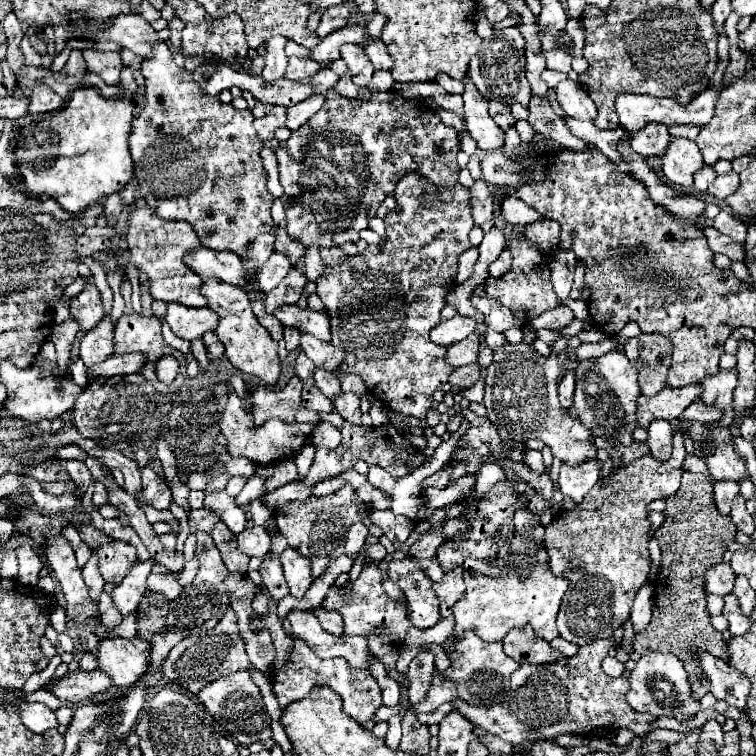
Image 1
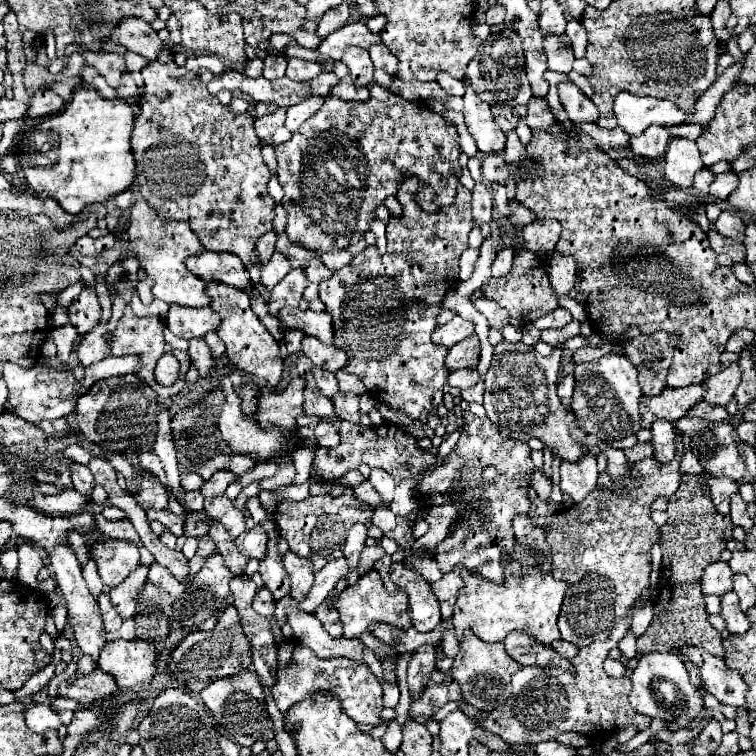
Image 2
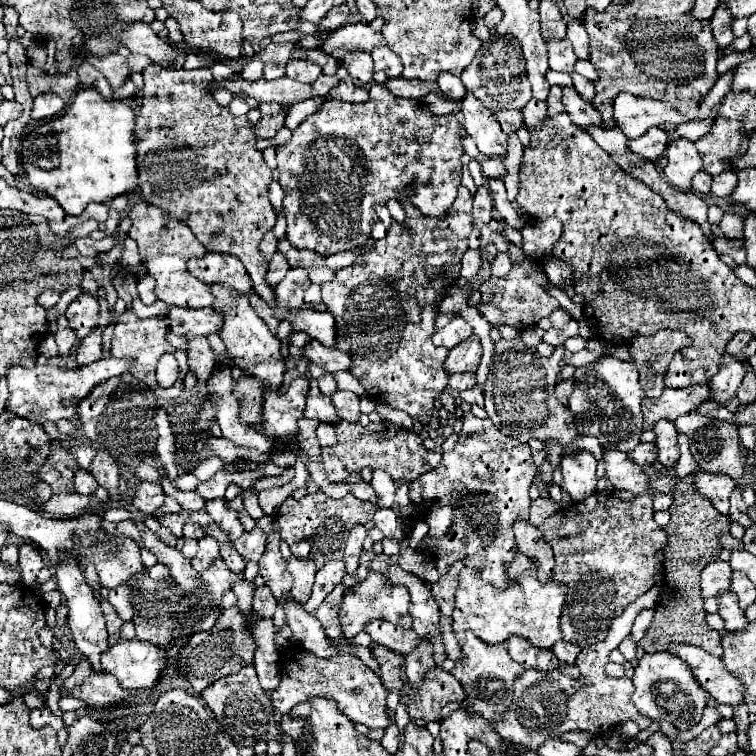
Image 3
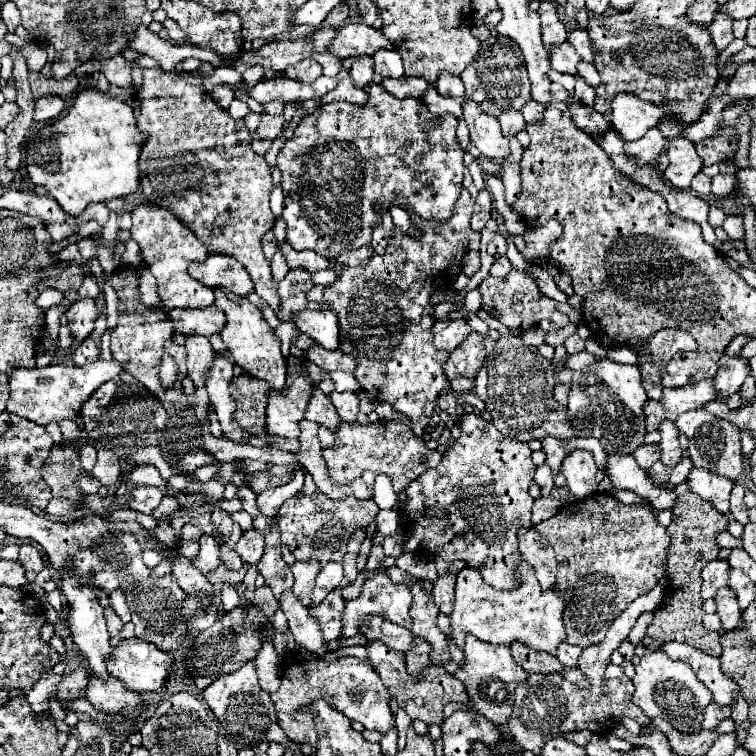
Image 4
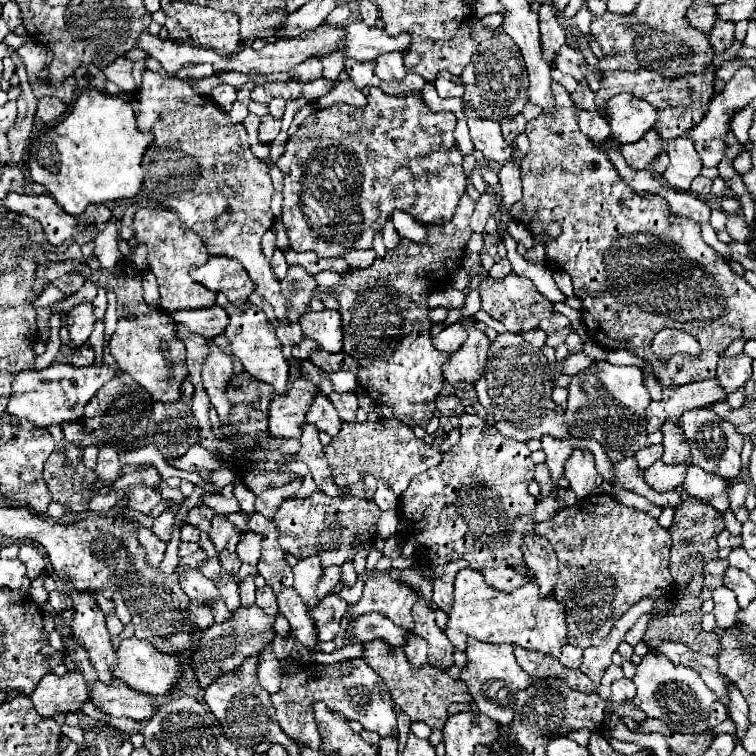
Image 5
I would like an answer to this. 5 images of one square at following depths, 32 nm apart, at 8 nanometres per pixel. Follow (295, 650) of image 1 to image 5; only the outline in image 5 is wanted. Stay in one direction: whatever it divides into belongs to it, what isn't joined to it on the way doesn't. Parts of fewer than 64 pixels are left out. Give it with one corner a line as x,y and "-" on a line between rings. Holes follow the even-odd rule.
348,660
350,672
342,674
342,662
336,664
298,664
290,684
282,684
276,694
272,694
272,704
276,708
276,718
280,728
292,738
310,748
318,748
320,734
316,730
316,720
312,712
312,704
322,700
328,708
342,712
348,720
356,720
364,726
364,730
378,732
380,736
398,734
396,730
396,714
392,710
392,698
382,682
382,678
362,660

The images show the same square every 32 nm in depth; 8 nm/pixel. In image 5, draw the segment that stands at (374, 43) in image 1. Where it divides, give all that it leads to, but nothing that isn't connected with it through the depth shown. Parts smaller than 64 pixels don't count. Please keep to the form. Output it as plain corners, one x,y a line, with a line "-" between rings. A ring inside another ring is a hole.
402,52
380,54
376,58
376,76
380,76
380,80
402,80
406,76

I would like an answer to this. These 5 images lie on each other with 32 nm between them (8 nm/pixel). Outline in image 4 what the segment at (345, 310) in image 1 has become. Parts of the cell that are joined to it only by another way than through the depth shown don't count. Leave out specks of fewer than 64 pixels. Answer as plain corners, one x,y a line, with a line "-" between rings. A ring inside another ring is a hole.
462,188
454,204
452,218
448,222
416,218
414,212
408,210
410,222
420,230
420,236
408,236
400,232
400,228
394,228
384,256
372,254
366,266
356,270
344,268
340,270
338,278
332,284
324,286
324,302
328,302
330,310
334,310
338,316
340,350
356,360
354,376
358,384
370,396
374,396
376,402
390,404
394,410
406,414
412,422
426,420
428,424
436,406
436,398
448,386
446,374
442,370
442,364
448,360
448,352
438,350
432,344
432,328
434,328
432,296
450,290
462,270
462,256
468,250
468,236
472,232
470,228
472,206
474,206
472,196
468,194
466,188

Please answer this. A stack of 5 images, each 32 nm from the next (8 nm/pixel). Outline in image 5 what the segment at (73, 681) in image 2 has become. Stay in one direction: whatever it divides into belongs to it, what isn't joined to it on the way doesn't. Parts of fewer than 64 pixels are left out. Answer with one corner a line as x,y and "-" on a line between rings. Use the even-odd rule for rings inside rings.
114,678
112,684
96,680
90,690
92,704
110,716
128,716
138,722
154,714
154,706
146,694
128,688
122,680

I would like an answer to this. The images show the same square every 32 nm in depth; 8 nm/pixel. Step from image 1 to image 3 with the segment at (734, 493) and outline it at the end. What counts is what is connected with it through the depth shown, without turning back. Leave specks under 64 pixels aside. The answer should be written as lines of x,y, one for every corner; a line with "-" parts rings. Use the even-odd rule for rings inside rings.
704,470
694,474
696,480
696,490
704,496
708,496
714,504
714,508
722,514
728,514
728,498
736,488
736,482
728,476
712,476

